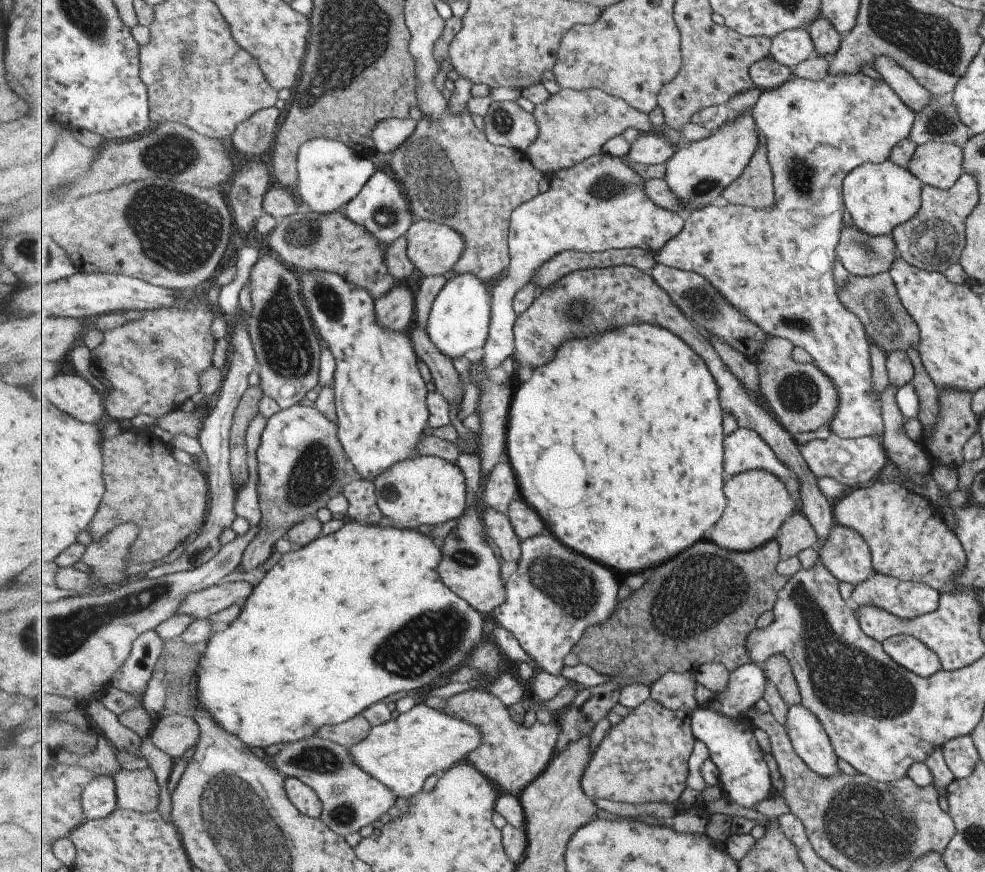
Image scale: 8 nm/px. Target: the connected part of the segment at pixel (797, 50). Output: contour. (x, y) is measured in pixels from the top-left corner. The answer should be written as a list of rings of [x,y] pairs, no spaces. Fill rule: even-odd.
[[[803,27],[783,31],[772,40],[771,57],[792,70],[813,53],[813,43]]]

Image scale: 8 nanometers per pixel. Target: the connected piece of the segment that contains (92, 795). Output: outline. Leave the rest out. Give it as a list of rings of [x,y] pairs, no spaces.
[[[114,774],[99,775],[91,781],[82,794],[82,807],[87,820],[101,820],[117,809]]]

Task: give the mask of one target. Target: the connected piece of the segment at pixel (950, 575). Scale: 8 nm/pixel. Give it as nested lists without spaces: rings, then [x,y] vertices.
[[[873,482],[858,487],[834,504],[833,513],[835,523],[852,528],[863,537],[872,556],[872,567],[880,575],[923,583],[940,595],[952,590],[954,575],[966,564],[966,554],[959,539],[946,527],[939,512],[927,499],[901,485]]]

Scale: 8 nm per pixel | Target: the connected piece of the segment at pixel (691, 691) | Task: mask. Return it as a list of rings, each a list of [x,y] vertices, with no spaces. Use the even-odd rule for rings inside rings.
[[[694,671],[668,672],[651,687],[651,698],[669,710],[693,712],[698,707],[697,696],[695,696],[697,682]]]

